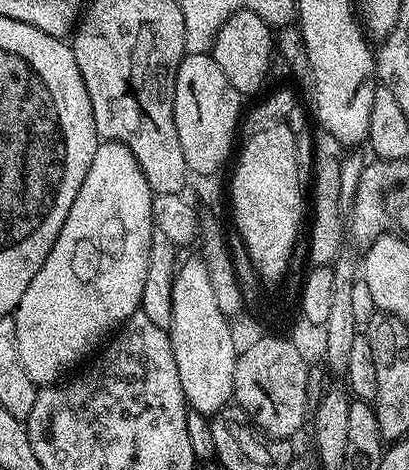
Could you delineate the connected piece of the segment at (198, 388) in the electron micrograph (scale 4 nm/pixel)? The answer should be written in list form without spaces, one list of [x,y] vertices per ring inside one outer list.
[[[194,256],[174,271],[172,283],[172,320],[168,327],[172,356],[176,360],[176,372],[180,372],[180,388],[186,397],[187,407],[207,416],[213,416],[229,407],[234,396],[234,377],[239,347],[234,347],[234,334],[230,331],[231,319],[220,312],[216,295],[212,292],[212,280],[208,280],[208,268],[201,257]]]

